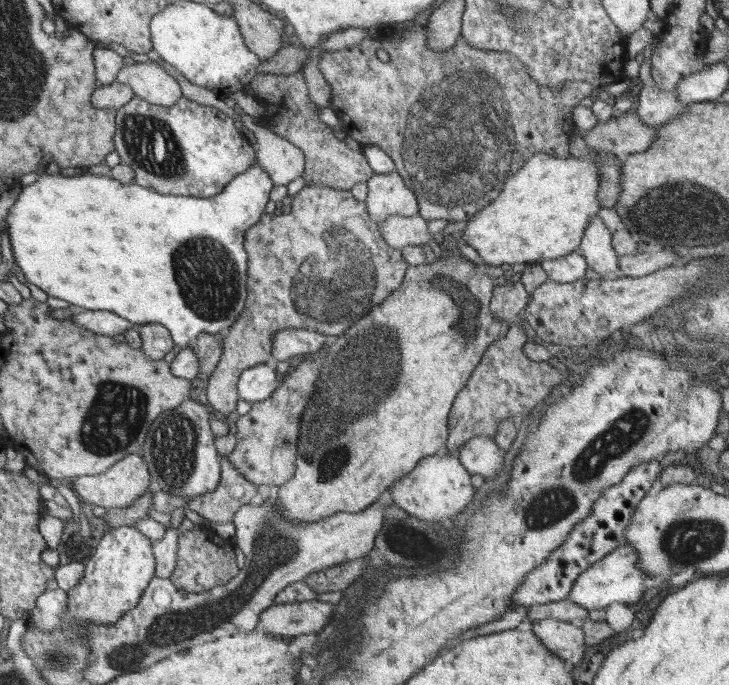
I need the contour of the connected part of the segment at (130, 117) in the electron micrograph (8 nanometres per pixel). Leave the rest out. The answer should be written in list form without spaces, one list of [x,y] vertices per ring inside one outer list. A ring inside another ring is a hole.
[[[134,96],[117,111],[117,153],[121,162],[133,168],[134,182],[159,193],[208,198],[220,194],[234,179],[257,164],[254,148],[242,140],[234,120],[212,106],[204,106],[182,96],[174,106],[150,104]]]

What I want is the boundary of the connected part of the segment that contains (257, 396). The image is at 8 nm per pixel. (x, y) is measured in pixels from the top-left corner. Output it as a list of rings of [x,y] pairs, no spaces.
[[[273,363],[257,364],[242,371],[237,390],[242,400],[260,402],[272,396],[279,388],[282,378],[281,374],[276,373]]]

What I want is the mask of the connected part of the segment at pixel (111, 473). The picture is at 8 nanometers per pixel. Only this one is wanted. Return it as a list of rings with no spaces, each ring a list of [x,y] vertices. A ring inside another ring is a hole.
[[[134,453],[125,456],[124,459],[119,460],[102,474],[76,477],[76,480],[70,482],[69,485],[87,508],[92,505],[102,506],[106,509],[124,508],[132,506],[134,500],[148,490],[148,486],[150,486],[148,467],[149,465],[146,464],[145,459],[140,458],[140,454]]]

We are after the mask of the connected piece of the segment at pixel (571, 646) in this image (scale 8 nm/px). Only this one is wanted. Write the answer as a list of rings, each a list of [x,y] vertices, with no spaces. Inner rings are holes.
[[[556,619],[532,620],[531,624],[534,634],[557,657],[571,665],[578,665],[584,658],[586,644],[580,627]]]

